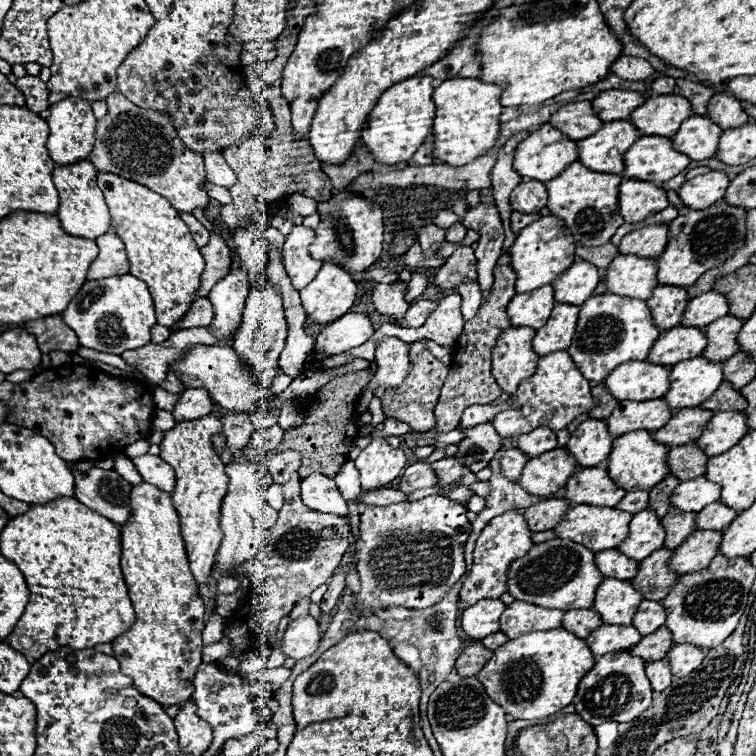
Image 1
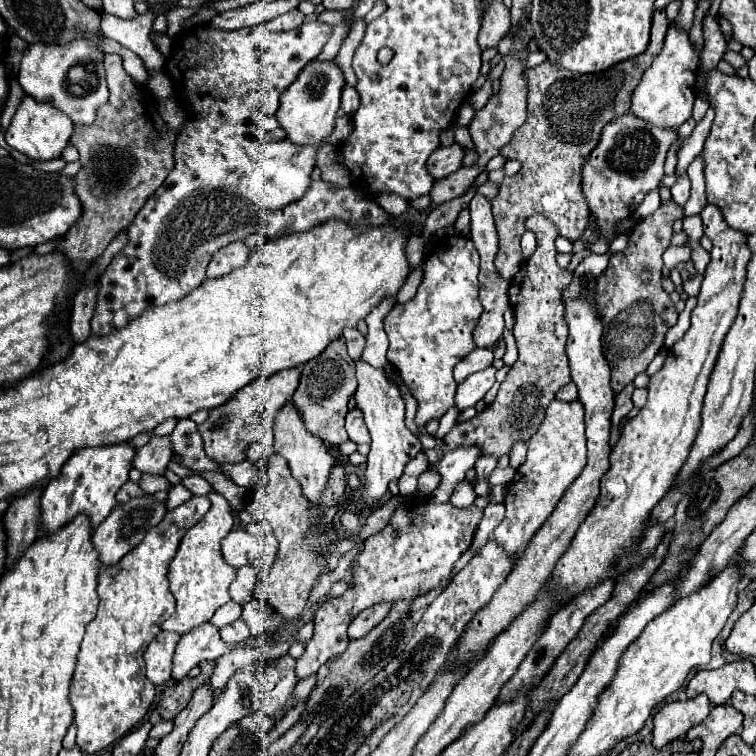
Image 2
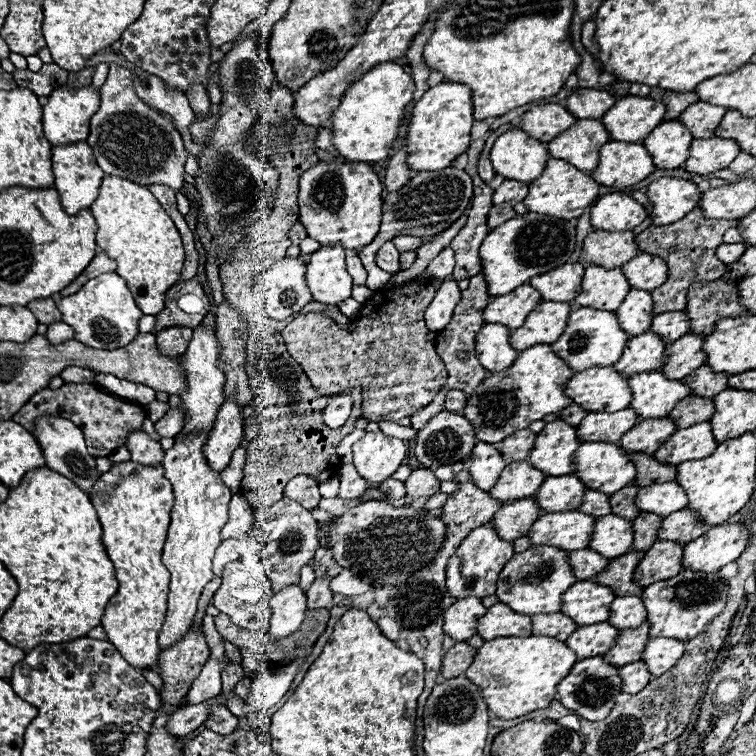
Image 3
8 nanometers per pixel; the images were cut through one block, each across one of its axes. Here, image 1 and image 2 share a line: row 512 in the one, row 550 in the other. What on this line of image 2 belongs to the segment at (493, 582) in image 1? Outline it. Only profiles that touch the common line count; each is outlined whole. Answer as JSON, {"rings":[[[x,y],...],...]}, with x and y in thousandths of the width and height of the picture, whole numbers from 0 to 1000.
{"rings":[[[733,529],[722,540],[720,558],[712,571],[698,582],[696,611],[683,622],[683,630],[669,640],[667,669],[669,683],[651,704],[653,717],[667,725],[669,733],[685,735],[701,717],[706,704],[730,680],[746,651],[767,630],[775,616],[775,579],[772,579],[772,540],[765,529],[741,532]]]}

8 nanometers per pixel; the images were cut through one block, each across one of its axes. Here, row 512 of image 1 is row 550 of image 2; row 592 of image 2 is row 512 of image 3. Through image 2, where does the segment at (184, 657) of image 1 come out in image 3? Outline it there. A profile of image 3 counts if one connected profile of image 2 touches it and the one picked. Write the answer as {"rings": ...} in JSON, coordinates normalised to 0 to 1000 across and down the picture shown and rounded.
{"rings":[[[156,611],[127,635],[119,661],[135,693],[135,717],[153,751],[156,783],[138,804],[135,828],[143,847],[177,878],[177,884],[206,881],[212,868],[209,836],[220,815],[225,757],[214,746],[214,722],[230,669],[228,640],[217,630],[217,616],[190,616],[183,611]]]}

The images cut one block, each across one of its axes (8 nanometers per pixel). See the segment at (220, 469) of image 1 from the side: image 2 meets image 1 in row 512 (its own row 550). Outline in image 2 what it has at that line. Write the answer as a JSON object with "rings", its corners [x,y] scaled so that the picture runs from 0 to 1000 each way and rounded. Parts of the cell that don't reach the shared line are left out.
{"rings":[[[280,651],[275,659],[280,664],[275,680],[246,704],[222,751],[222,770],[225,770],[225,783],[233,791],[233,810],[214,823],[214,833],[233,836],[238,841],[275,823],[294,799],[304,796],[302,775],[312,765],[312,754],[307,754],[291,735],[291,717],[296,709],[302,709],[302,704],[310,696],[304,669],[299,659],[286,651]]]}

